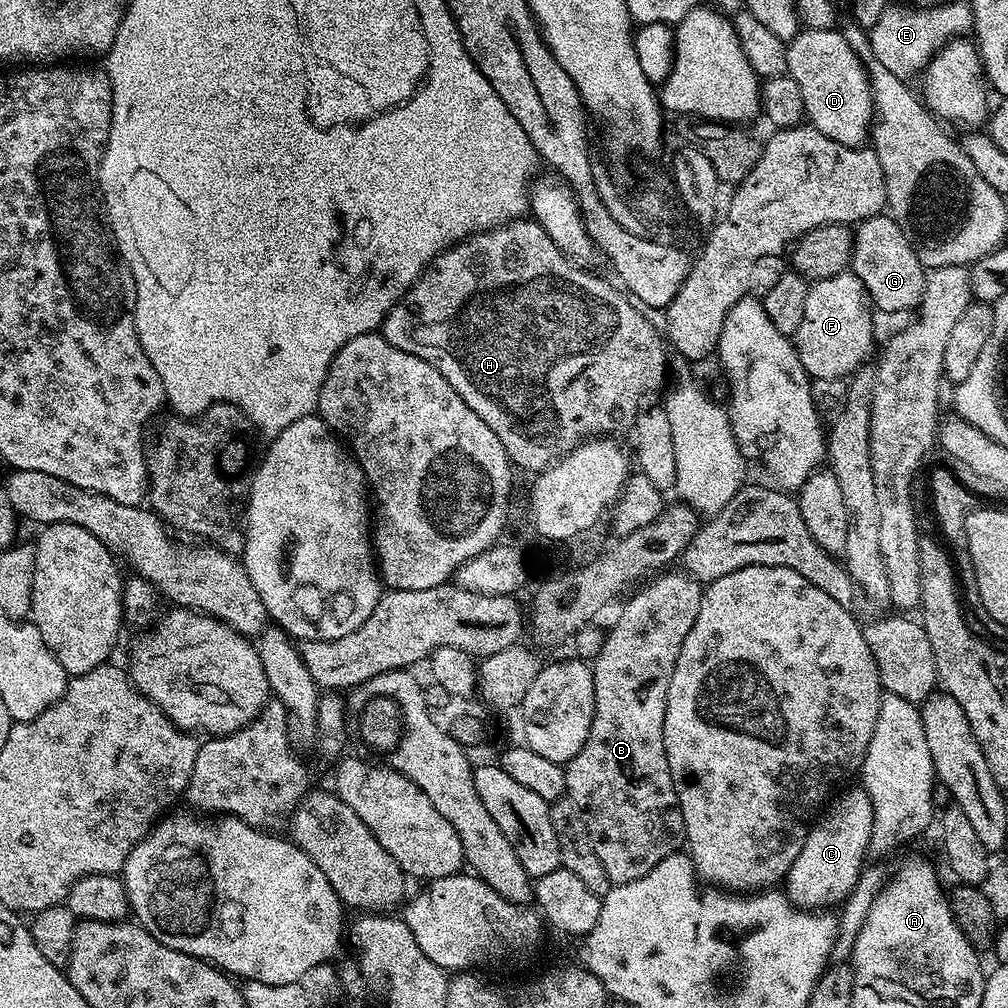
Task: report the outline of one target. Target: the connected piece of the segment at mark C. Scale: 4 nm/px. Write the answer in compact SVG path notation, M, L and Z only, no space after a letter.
M863 786L848 788L838 796L827 805L828 813L826 808L809 827L806 842L802 842L802 850L798 858L794 858L794 866L790 866L783 881L782 888L788 901L797 908L832 910L843 905L866 867L870 830L874 826L874 806Z

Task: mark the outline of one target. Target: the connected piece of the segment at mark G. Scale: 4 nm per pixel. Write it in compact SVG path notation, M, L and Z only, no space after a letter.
M891 215L871 216L855 225L850 272L861 280L872 304L879 311L881 308L884 312L911 313L919 309L926 269L920 263L918 254L914 254L906 234Z

